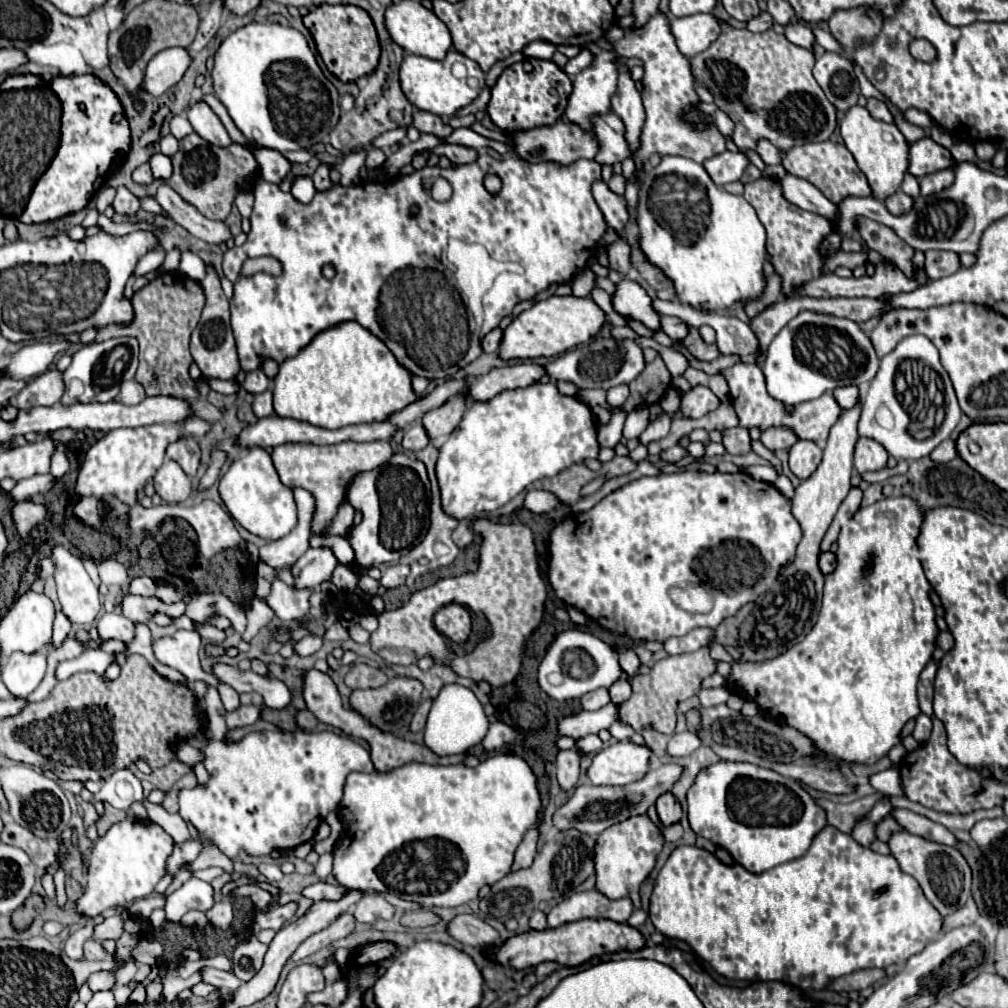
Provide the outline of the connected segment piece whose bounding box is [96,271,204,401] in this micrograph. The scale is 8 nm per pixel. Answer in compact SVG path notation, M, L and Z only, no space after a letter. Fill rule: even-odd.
M164 273L158 275L154 281L150 281L146 287L134 293L132 297L132 309L134 317L130 323L110 323L98 331L96 341L110 339L110 333L122 333L122 335L134 335L140 341L140 367L136 371L136 381L144 387L148 397L176 397L176 399L198 399L200 393L196 389L196 381L190 377L190 333L198 325L200 313L204 307L204 293L202 287L184 277L182 273ZM154 347L158 351L156 359L148 361L144 359L146 351Z

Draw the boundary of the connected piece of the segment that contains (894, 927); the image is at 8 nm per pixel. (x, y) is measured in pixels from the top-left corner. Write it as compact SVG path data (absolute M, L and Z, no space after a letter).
M830 825L816 835L804 857L760 875L748 873L742 865L728 867L694 845L674 849L656 877L650 921L666 937L686 941L716 973L728 979L780 981L798 989L824 989L828 981L858 969L902 965L940 931L940 915L892 855L878 855L856 845L850 835Z

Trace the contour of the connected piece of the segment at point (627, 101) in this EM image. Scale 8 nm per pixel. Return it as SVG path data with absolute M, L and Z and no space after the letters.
M626 67L620 69L618 89L616 89L616 95L612 97L612 113L616 113L624 123L624 139L628 143L630 157L622 161L622 175L628 181L636 169L634 153L640 149L640 135L644 127L644 107L642 107L640 93Z

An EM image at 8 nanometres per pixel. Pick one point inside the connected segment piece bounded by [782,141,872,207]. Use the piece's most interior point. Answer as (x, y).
(830, 167)

